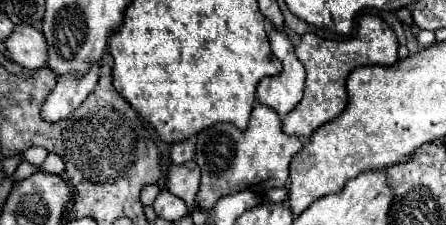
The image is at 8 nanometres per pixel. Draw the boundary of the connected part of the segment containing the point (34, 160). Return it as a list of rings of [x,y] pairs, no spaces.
[[[33,146],[33,148],[25,150],[21,158],[23,158],[25,162],[29,162],[29,164],[41,166],[41,164],[45,162],[45,158],[47,158],[47,150],[45,150],[45,148],[37,148],[37,146]]]

